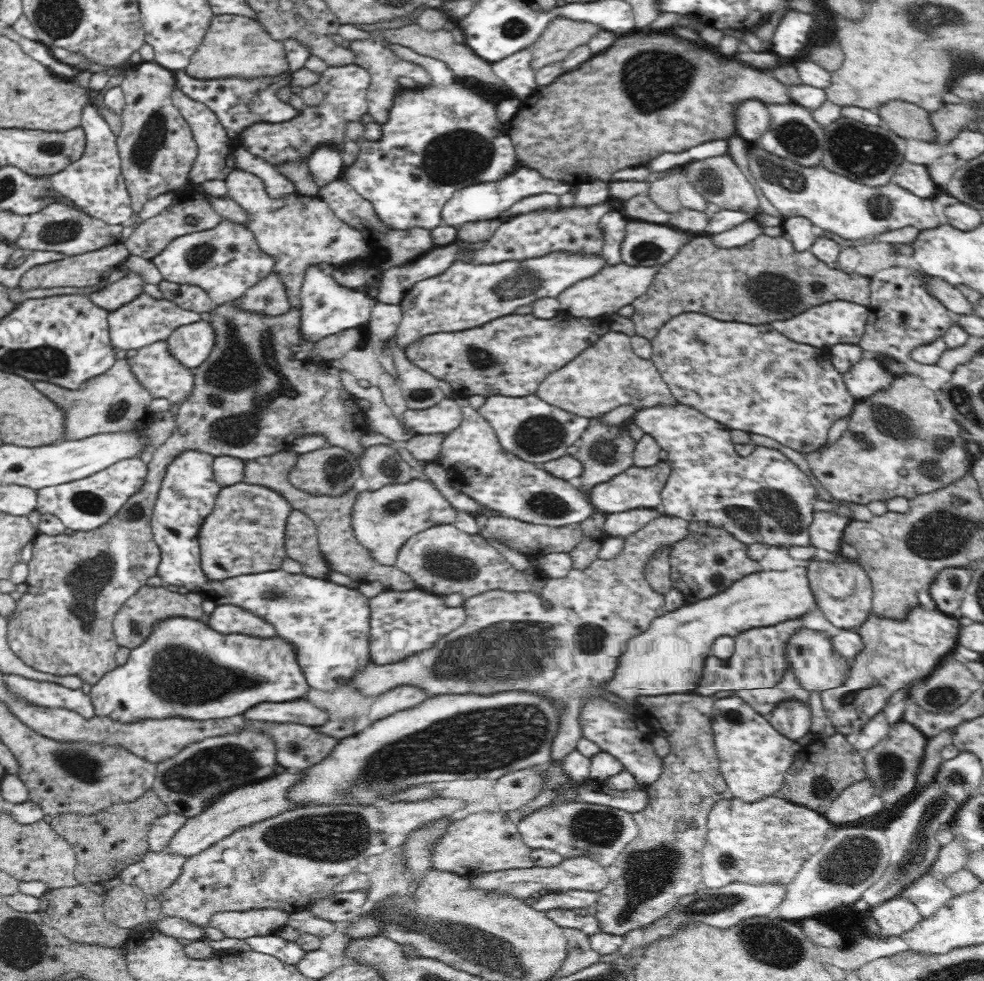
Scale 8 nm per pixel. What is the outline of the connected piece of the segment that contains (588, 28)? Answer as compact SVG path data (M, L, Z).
M554 16L530 47L530 67L537 71L539 68L562 62L574 48L587 44L598 30L600 28L596 24L574 22L565 16Z

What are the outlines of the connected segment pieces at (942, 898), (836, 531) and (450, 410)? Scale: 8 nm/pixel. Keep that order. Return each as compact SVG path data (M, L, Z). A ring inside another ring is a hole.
M929 874L922 875L908 884L899 896L913 902L924 919L930 918L948 899L954 897L943 881Z
M822 510L815 514L812 524L809 524L811 544L830 552L837 551L842 557L854 561L858 551L842 541L844 530L850 521L851 518L846 518L837 510Z
M446 395L438 404L423 410L407 409L404 412L406 426L416 434L444 433L448 434L462 424L463 413L455 401L455 395Z

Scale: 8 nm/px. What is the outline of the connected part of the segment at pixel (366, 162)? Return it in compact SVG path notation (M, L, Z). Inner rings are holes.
M393 44L391 46L397 56L402 60L409 60L413 62L419 59L421 65L430 72L430 78L432 78L432 84L418 84L416 88L402 88L397 90L397 95L394 96L393 105L391 106L389 117L384 124L378 124L376 122L367 124L365 126L365 138L359 143L361 152L358 158L349 167L346 167L342 177L345 178L354 190L361 194L366 200L372 203L378 219L390 229L411 229L411 228L425 228L432 230L436 226L442 225L441 210L446 204L447 200L452 198L453 194L460 190L461 188L466 188L467 186L480 183L498 182L502 180L505 176L508 176L511 172L514 172L516 168L519 167L520 162L517 159L517 155L514 152L514 143L508 136L506 136L505 129L500 132L501 126L498 120L498 96L494 96L494 92L486 92L486 88L482 88L482 84L470 84L470 80L454 80L454 74L452 74L452 69L448 68L445 62L440 62L440 60L432 60L432 58L424 58L414 56L412 49Z

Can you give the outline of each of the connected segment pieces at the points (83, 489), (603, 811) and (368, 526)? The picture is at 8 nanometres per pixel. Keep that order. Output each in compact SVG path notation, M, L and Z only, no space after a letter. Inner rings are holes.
M140 457L126 458L100 472L66 484L49 486L38 490L35 510L42 515L58 517L66 528L76 531L89 531L106 524L117 515L123 504L146 484L147 464Z
M582 801L546 805L524 817L517 828L531 850L548 849L564 859L586 856L604 868L614 865L626 844L637 838L639 832L632 813Z
M413 478L406 484L390 484L376 492L360 492L358 499L354 500L351 522L352 531L358 542L366 547L370 556L375 558L376 562L392 566L397 560L399 550L403 544L420 531L436 526L437 524L453 524L456 522L457 510L450 504L449 500L437 489L429 479Z

